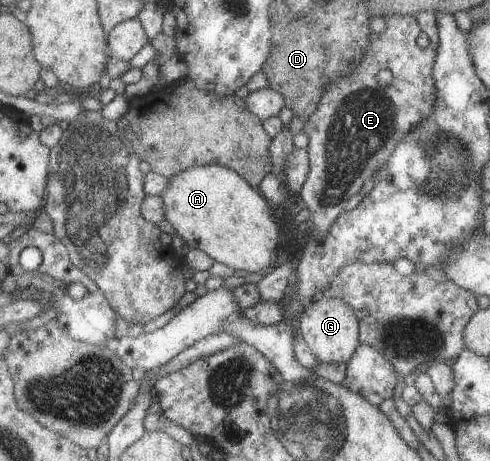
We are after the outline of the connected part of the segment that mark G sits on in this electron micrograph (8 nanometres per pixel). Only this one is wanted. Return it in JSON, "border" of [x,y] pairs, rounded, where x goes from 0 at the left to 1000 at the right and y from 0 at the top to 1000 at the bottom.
{"border":[[[655,640],[624,659],[612,685],[612,725],[624,735],[651,783],[663,787],[712,787],[737,748],[737,698],[720,664],[696,646]]]}

